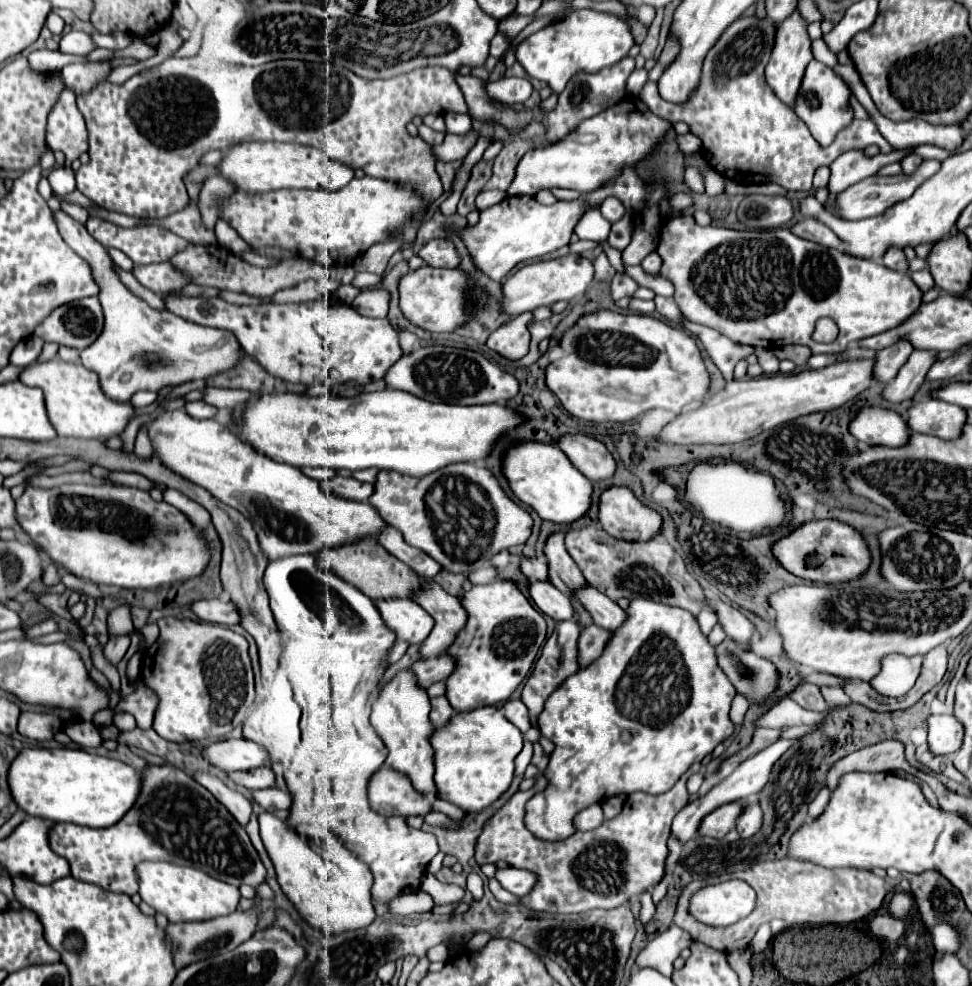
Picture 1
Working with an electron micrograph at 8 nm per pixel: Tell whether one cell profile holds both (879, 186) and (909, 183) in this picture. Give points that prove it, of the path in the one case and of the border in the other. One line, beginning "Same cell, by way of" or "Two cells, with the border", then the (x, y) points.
Same cell, by way of (901, 188)

